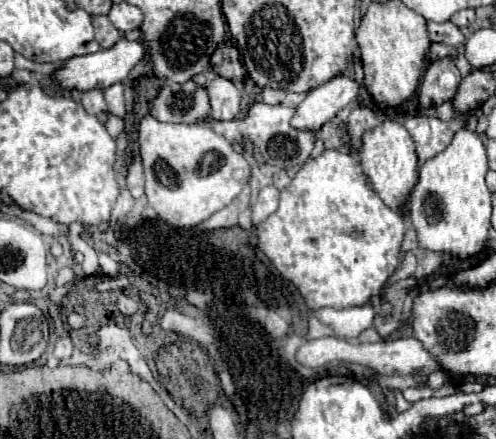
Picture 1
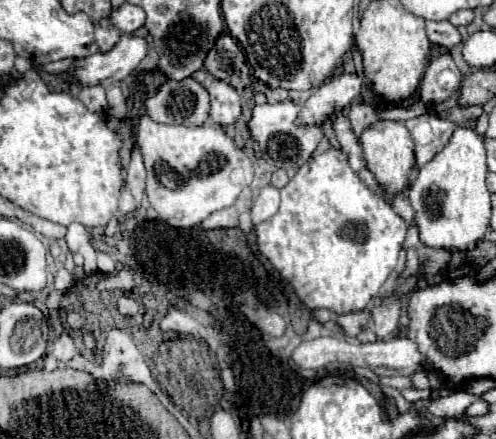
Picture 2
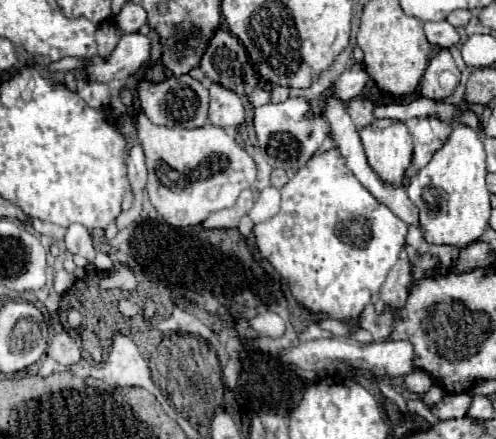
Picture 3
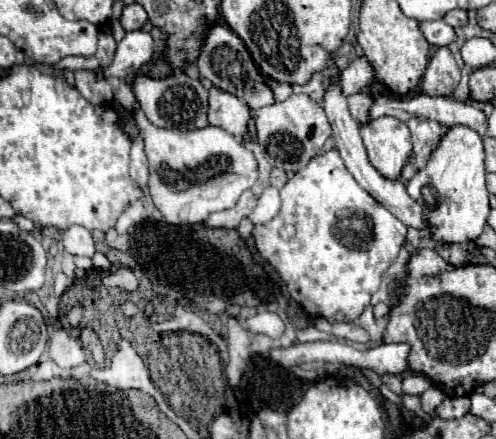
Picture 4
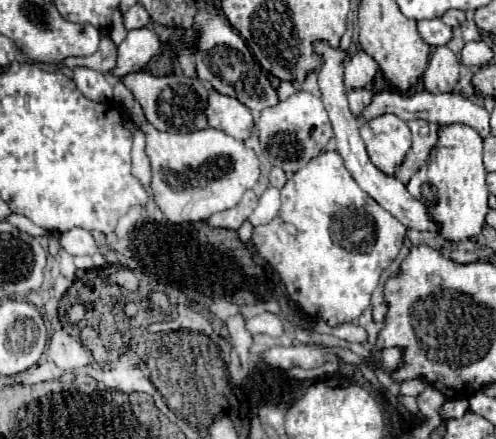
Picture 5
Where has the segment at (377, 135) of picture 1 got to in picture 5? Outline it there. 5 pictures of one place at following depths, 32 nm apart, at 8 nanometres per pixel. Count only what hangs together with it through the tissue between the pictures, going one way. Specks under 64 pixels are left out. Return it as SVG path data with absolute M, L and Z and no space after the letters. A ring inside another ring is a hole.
M382 114L360 126L360 136L366 144L370 160L384 174L394 174L412 146L410 128L396 114Z

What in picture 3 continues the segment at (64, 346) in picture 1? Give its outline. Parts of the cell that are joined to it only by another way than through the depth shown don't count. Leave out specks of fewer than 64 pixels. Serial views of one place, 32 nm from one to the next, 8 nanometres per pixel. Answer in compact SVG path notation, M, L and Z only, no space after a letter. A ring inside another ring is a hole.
M64 330L52 336L48 352L50 352L50 356L52 356L60 366L64 366L64 368L68 368L68 366L72 366L72 364L84 360L80 346L78 346L78 344L74 342L74 338L72 338L68 332L64 332Z

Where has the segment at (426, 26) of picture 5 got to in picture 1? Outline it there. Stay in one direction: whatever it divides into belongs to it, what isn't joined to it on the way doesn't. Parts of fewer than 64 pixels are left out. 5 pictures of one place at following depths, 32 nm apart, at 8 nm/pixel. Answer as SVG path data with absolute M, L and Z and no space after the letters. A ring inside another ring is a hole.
M428 22L430 42L442 42L446 46L458 46L464 42L462 32L452 22Z

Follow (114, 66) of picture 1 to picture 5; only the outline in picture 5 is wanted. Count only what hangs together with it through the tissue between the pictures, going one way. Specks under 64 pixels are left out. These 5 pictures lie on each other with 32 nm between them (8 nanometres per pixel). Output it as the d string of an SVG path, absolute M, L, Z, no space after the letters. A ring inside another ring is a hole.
M138 28L138 30L130 30L126 40L118 46L118 64L116 64L116 72L120 72L120 76L124 72L136 72L142 70L150 58L154 58L162 48L162 42L158 38L158 34L150 28Z

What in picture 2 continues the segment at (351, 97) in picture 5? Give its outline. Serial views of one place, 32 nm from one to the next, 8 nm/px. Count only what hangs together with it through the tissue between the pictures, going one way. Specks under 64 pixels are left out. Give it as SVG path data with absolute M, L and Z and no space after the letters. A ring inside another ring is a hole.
M354 102L350 106L348 118L352 120L352 126L356 128L356 136L360 136L360 132L368 126L372 126L376 120L380 120L376 116L376 110L372 108L372 104L364 104L364 102Z

